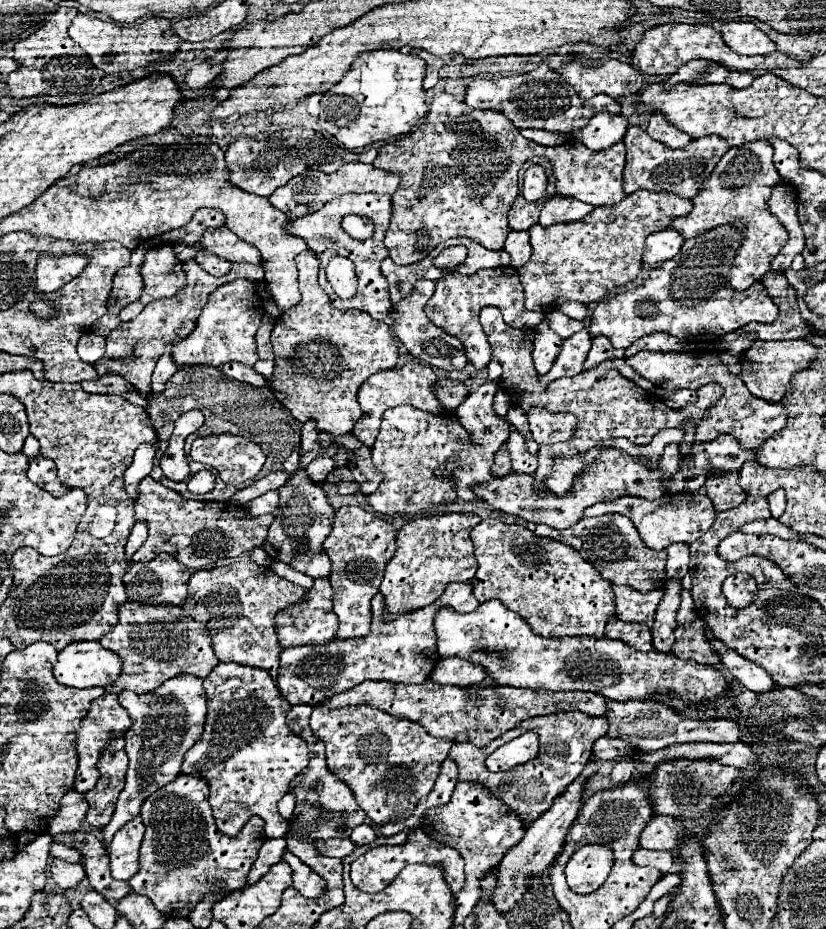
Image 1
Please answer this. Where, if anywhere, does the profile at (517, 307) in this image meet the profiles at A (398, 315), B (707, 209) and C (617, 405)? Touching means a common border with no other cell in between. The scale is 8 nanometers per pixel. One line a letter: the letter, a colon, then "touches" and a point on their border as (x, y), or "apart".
A: touches (440, 327)
B: apart
C: touches (503, 321)

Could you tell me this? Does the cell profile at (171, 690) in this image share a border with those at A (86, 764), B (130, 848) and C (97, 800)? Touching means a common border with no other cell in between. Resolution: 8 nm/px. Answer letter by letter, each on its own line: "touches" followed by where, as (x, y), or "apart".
A: touches (127, 712)
B: touches (121, 827)
C: touches (123, 787)

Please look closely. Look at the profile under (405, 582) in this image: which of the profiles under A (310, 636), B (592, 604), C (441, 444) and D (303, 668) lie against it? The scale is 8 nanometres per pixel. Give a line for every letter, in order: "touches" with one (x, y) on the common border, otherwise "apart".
A: apart
B: touches (473, 550)
C: touches (424, 513)
D: touches (436, 598)

